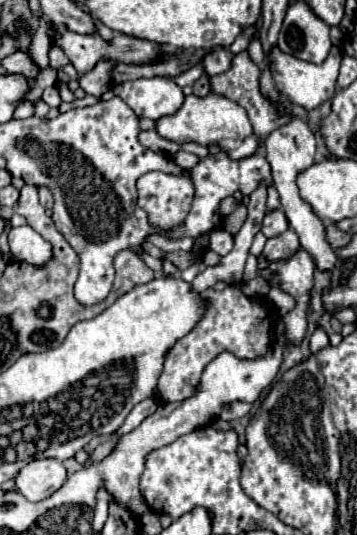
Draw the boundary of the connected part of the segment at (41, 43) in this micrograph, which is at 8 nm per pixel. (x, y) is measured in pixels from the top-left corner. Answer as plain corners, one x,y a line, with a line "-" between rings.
40,19
40,25
36,29
36,33
32,35
32,41
28,45
28,57
40,67
40,69
48,69
48,51
52,47
52,37
48,35
48,21

